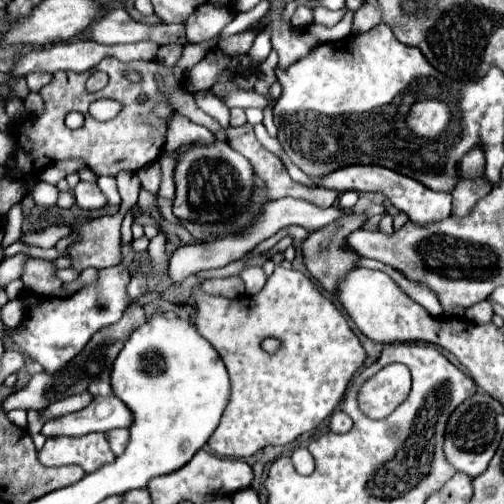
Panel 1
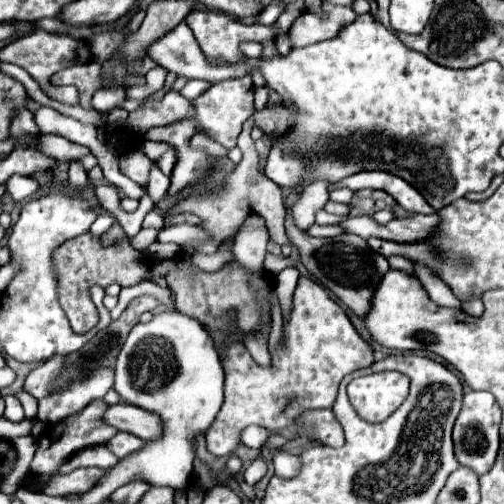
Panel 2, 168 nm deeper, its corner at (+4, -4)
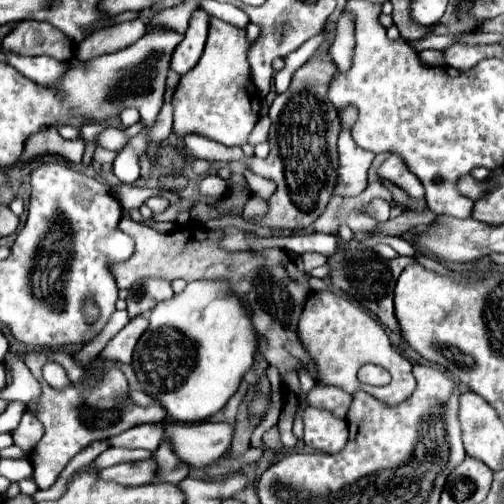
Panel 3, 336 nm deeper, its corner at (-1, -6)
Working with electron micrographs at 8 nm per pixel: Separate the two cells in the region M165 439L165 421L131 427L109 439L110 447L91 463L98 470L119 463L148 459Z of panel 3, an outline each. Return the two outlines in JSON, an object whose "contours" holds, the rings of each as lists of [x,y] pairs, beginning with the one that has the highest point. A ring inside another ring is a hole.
{"contours":[[[[165,421],[144,423],[131,427],[109,439],[109,445],[112,447],[126,447],[129,449],[145,449],[156,452],[160,442],[165,439]]],[[[110,446],[91,463],[91,466],[98,470],[102,470],[119,463],[140,461],[148,459],[151,456],[153,456],[151,451],[147,451],[145,449],[129,449],[126,447]]]]}

